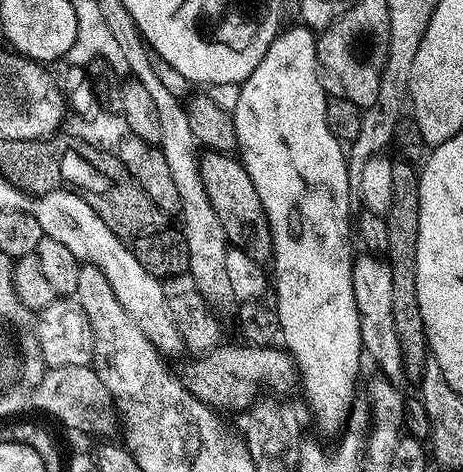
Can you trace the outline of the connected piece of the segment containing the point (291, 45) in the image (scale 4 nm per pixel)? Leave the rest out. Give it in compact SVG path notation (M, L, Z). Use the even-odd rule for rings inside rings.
M304 26L297 28L286 27L278 32L277 36L267 46L267 54L263 54L263 62L255 66L255 70L243 81L241 93L239 94L239 106L235 106L232 112L233 125L237 135L237 152L240 164L247 170L255 191L259 194L259 202L263 202L263 210L267 214L267 222L273 239L273 258L271 261L271 284L277 287L277 327L279 329L279 340L286 352L293 358L297 365L300 391L305 391L305 404L317 423L321 432L340 433L349 418L349 410L354 398L353 390L357 382L357 375L361 372L361 360L363 361L363 349L361 347L361 331L359 330L359 310L355 306L355 290L353 289L353 261L355 251L349 245L349 232L351 236L351 216L349 220L349 166L347 163L347 152L342 141L333 136L327 126L325 117L325 106L327 93L321 86L321 74L317 70L317 36L314 29Z

